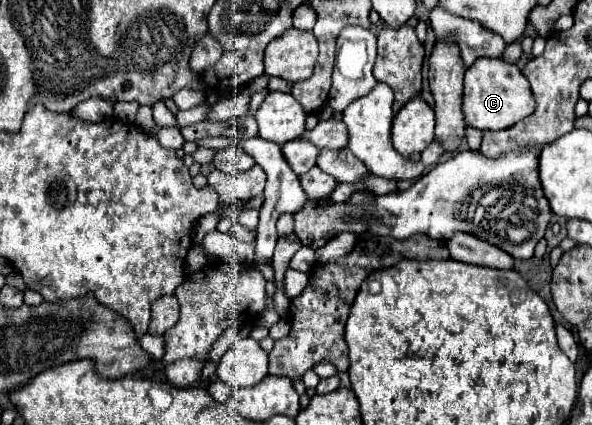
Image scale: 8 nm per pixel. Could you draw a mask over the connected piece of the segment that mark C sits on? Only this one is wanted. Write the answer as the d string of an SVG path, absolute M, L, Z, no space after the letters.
M478 58L466 70L462 92L462 114L466 126L478 130L502 130L526 118L532 110L534 110L534 98L528 80L522 76L516 64L508 64L504 60Z

